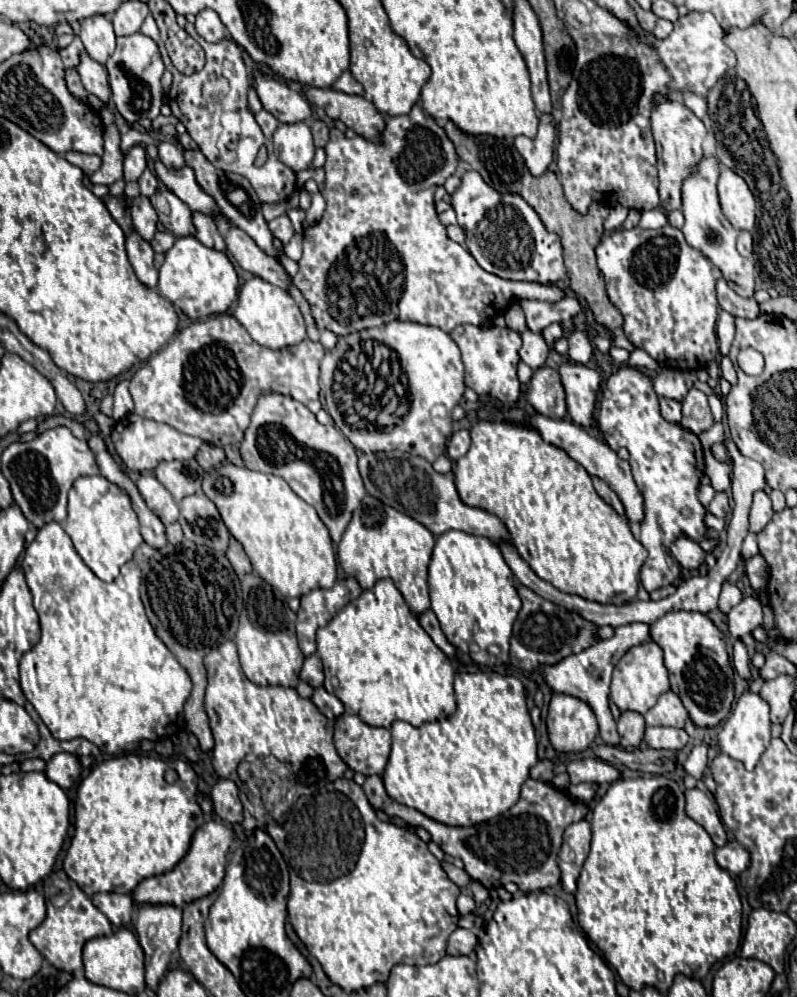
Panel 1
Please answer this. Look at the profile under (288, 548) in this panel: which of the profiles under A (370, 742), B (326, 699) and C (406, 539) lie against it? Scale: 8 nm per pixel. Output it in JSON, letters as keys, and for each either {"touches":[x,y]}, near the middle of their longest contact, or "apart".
{"A":"apart","B":"apart","C":{"touches":[337,558]}}

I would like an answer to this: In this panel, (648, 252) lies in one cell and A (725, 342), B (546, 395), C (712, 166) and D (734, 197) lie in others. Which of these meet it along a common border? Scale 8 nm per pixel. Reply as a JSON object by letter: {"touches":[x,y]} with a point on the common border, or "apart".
{"A":{"touches":[716,332]},"B":"apart","C":{"touches":[701,253]},"D":"apart"}

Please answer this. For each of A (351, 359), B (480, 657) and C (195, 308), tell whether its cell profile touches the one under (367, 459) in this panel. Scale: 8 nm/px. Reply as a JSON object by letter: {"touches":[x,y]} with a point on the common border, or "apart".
{"A":{"touches":[410,454]},"B":{"touches":[469,534]},"C":"apart"}

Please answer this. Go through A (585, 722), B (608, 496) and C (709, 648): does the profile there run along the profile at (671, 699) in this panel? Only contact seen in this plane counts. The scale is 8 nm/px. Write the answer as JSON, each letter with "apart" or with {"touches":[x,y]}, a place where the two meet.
{"A":"apart","B":"apart","C":{"touches":[682,702]}}

